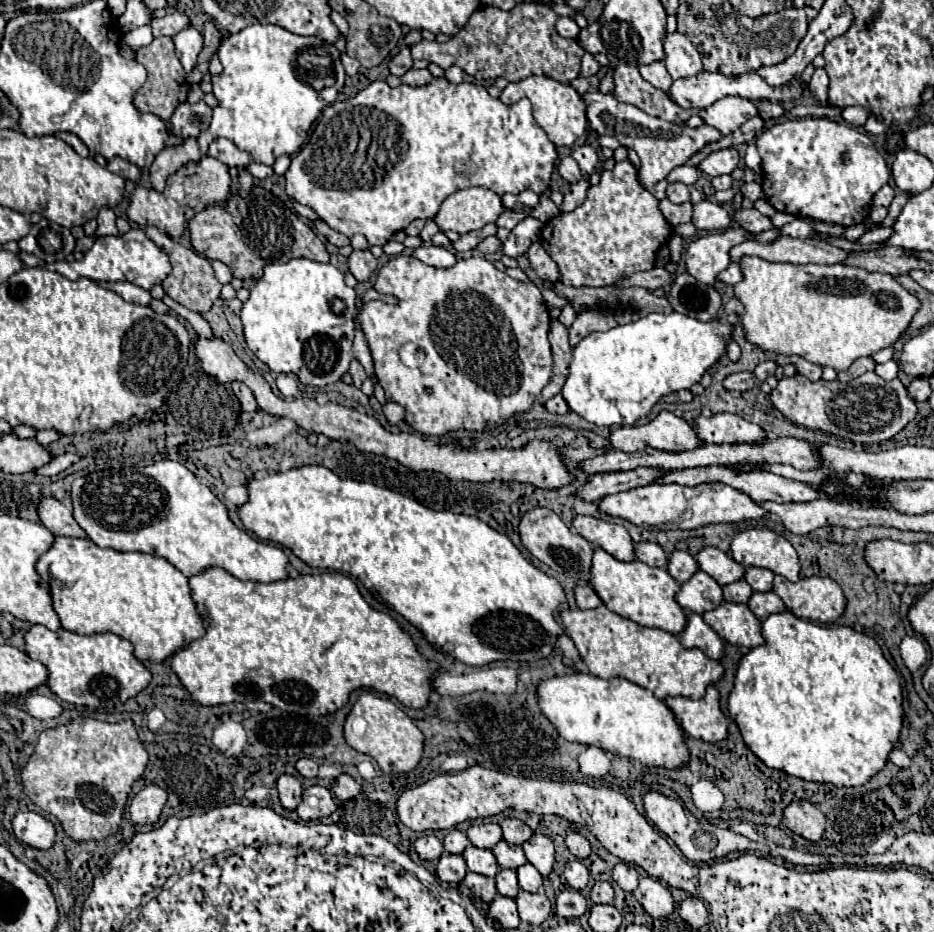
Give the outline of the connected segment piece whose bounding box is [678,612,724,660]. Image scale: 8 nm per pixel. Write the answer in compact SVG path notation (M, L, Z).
M688 612L688 624L682 634L678 634L684 648L700 648L714 660L724 656L724 640L702 620L700 614Z

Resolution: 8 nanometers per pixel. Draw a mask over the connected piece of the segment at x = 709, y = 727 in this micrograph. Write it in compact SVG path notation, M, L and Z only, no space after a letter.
M708 686L706 696L700 700L670 696L666 704L688 736L704 742L720 742L728 736L728 720L720 710L720 694L716 696L714 686Z

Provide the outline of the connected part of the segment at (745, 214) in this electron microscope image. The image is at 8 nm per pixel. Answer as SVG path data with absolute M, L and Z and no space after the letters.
M742 208L742 210L738 210L736 216L734 216L734 220L738 222L738 226L742 226L744 230L754 232L754 234L774 228L772 220L770 220L768 216L762 216L756 208L752 208L752 210L744 210L744 208Z

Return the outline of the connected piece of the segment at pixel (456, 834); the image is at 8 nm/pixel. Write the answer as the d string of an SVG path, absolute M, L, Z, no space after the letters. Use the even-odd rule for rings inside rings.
M450 830L444 838L444 848L450 854L462 854L468 844L470 844L470 840L462 830Z

